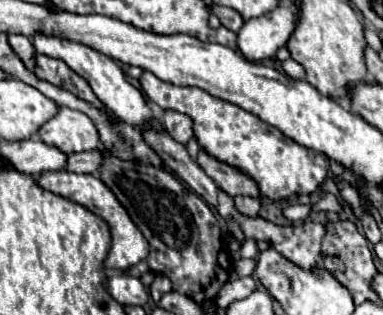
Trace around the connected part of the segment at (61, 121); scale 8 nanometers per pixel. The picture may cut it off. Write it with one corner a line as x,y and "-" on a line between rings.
60,108
58,114
38,130
36,136
42,142
48,142
64,150
66,154
74,154
74,152
86,152
98,148
100,134
96,142
96,132
98,130
94,122
84,112
72,108

